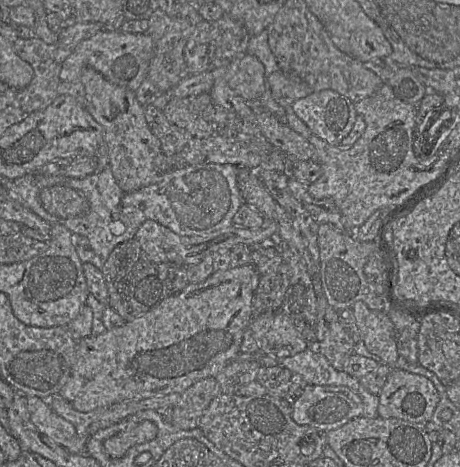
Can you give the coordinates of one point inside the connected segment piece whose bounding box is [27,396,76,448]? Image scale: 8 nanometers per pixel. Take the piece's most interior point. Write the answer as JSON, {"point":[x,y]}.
{"point":[59,430]}

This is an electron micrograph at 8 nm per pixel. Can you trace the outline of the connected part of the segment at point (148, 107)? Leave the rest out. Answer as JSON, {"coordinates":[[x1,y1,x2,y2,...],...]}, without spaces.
{"coordinates":[[151,103,144,105,144,116,151,132,160,141,165,155,180,152,192,138,186,130,170,123,162,111]]}

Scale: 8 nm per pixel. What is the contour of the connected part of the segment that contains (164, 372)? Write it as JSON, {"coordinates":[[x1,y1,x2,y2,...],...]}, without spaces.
{"coordinates":[[252,263,244,266,229,268,226,271,214,272,209,278,200,283,189,283,181,292,163,299,146,313,130,320,123,325,107,329,99,335,90,335,76,343,75,364,67,383,60,390,59,395,68,401,79,412,89,412,97,408,107,408,113,404,164,396,171,393,182,393,198,380,207,377,216,377,228,364,236,359,241,352,240,346,245,330,253,320,253,299,259,282,259,275]]}

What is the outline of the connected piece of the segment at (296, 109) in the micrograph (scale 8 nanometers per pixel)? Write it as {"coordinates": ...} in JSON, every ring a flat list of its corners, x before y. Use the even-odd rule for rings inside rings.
{"coordinates":[[325,89,293,102,292,110,309,130,330,145,339,145,352,129,356,110,354,103]]}

